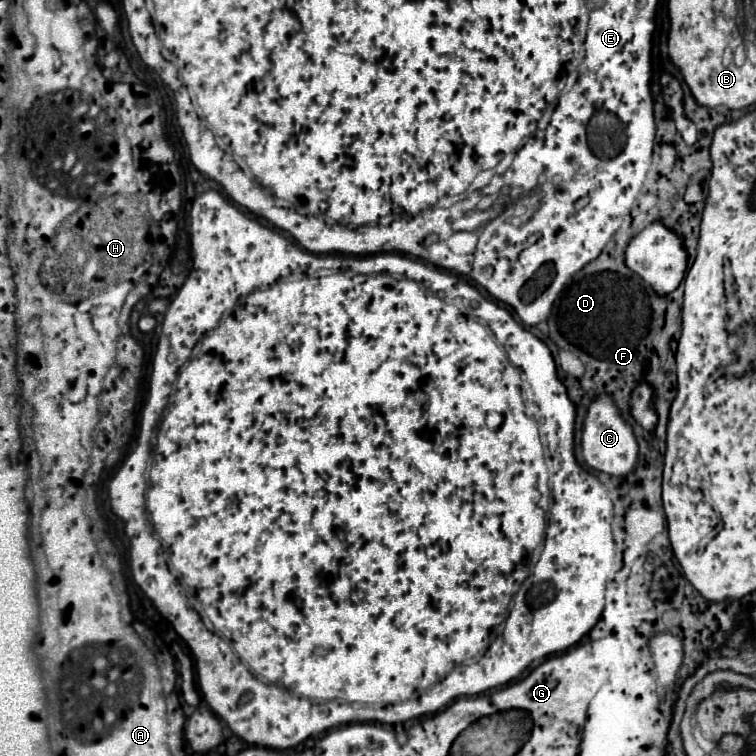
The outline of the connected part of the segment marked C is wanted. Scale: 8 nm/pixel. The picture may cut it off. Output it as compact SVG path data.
M607 394L597 396L587 408L587 416L583 420L581 446L584 461L589 468L595 468L611 476L625 476L635 468L639 452L635 434L631 426L621 418L613 398Z

